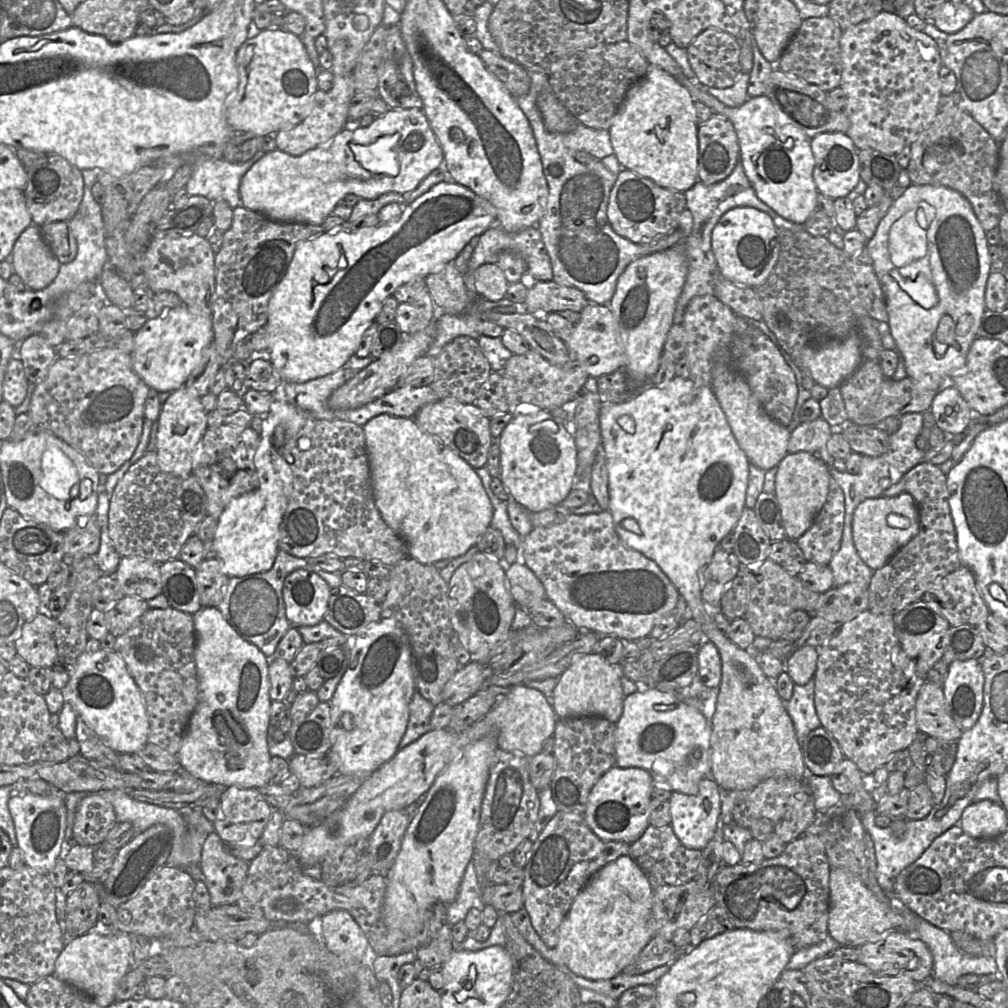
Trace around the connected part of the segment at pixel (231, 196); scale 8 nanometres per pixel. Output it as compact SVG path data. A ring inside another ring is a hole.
M258 150L251 159L242 163L197 157L185 189L190 196L203 196L211 202L223 200L234 209L241 205L239 187L242 177L265 154Z

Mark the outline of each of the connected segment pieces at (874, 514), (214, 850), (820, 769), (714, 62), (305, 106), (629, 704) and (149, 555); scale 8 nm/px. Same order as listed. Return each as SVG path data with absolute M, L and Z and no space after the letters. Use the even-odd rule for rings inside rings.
M909 493L894 497L869 498L855 509L852 521L853 541L861 559L874 571L883 567L918 532L919 512Z
M214 831L202 847L201 870L212 906L233 905L241 896L249 863L231 855L227 844Z
M823 726L812 730L800 746L806 767L818 776L830 776L844 759L838 742Z
M722 30L702 31L686 50L689 64L702 85L728 88L742 72L739 41Z
M281 29L262 30L241 45L236 62L239 85L226 107L227 121L236 133L264 137L291 129L310 114L320 67L312 63L300 37Z
M636 691L624 698L623 712L616 723L615 765L648 771L653 787L695 795L699 791L699 782L710 773L711 732L712 721L709 722L699 709L679 701L675 692ZM659 704L678 705L675 709L662 710L657 708Z
M155 451L146 452L116 484L110 496L108 533L116 552L121 557L142 557L156 563L179 558L186 541L196 535L196 530L207 515L207 498L198 479L177 477L161 470Z

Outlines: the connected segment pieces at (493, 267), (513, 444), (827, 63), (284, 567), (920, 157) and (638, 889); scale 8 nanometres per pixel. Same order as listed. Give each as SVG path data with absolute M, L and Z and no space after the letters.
M485 263L473 273L476 292L488 301L495 302L505 298L508 282L496 263Z
M540 410L515 415L498 439L500 479L510 499L531 513L562 503L576 485L577 448L574 437L564 423L549 412Z
M829 16L811 17L802 20L799 29L776 62L775 68L817 85L826 92L840 87L842 76L841 34L842 30Z
M279 549L273 567L269 571L245 577L230 577L224 589L223 599L217 606L236 633L245 641L258 647L268 660L273 658L280 640L292 627L286 617L283 587L285 578L299 569L318 574L332 590L343 586L341 573L326 572L305 559Z
M956 106L939 111L931 125L911 143L907 171L911 184L944 186L962 194L971 204L982 228L989 231L998 226L1000 217L1005 212L993 184L998 163L998 142L962 106Z
M628 855L598 870L574 899L558 929L558 951L566 966L589 980L613 978L623 972L654 936L652 888Z

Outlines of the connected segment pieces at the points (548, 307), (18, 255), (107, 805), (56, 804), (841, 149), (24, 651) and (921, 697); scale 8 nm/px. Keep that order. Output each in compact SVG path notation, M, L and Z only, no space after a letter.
M553 280L537 281L528 289L524 304L527 312L543 319L549 312L581 312L589 303L585 294L571 286L559 285Z
M31 224L14 244L11 265L29 289L42 290L54 281L61 263L43 239L40 227Z
M98 794L85 795L77 808L73 824L76 844L99 846L117 824L113 805Z
M54 788L48 795L37 795L26 791L12 795L8 801L15 826L17 846L23 853L24 864L42 874L48 874L59 858L66 831L65 795L63 791Z
M825 132L811 138L814 156L813 180L819 193L837 199L848 196L860 180L858 149L852 139L842 132Z
M47 607L40 610L32 621L23 625L21 636L14 642L17 655L31 667L53 667L58 661L55 640L55 619L47 613Z
M928 680L917 696L916 720L919 731L938 739L958 741L963 733L952 717L943 688Z

